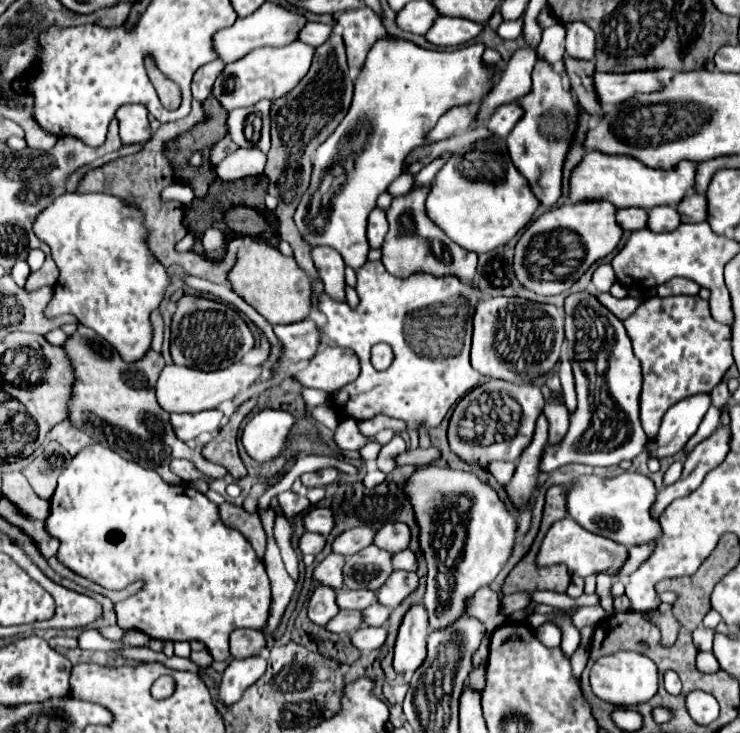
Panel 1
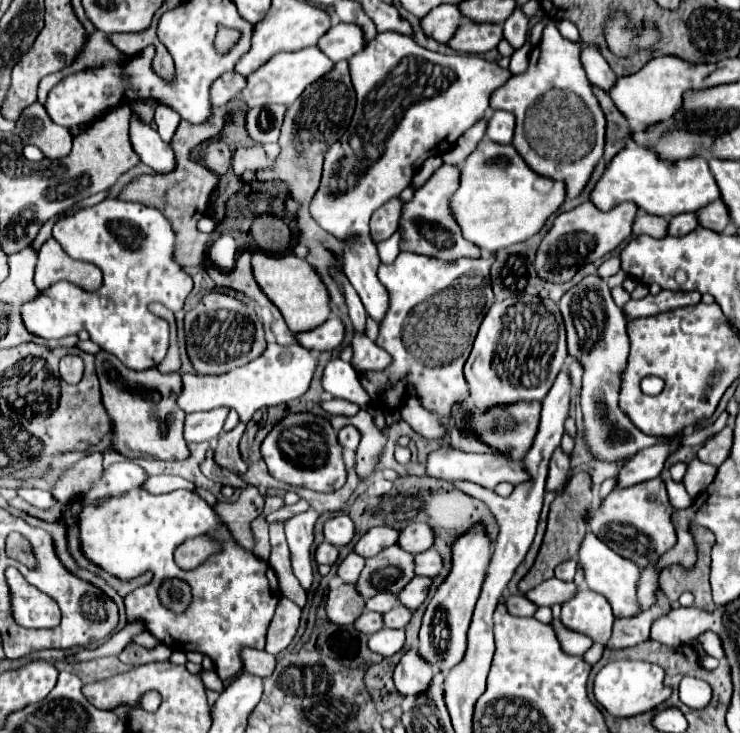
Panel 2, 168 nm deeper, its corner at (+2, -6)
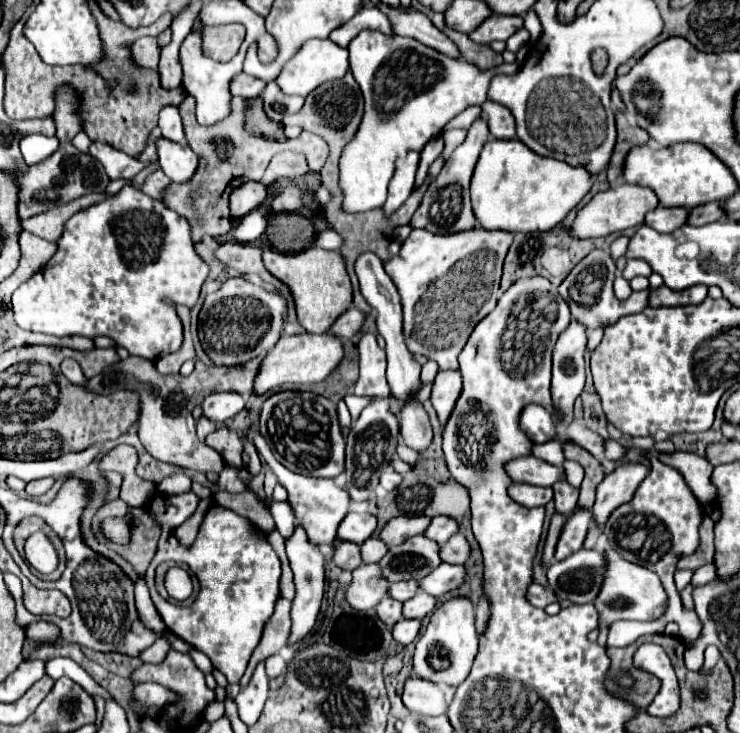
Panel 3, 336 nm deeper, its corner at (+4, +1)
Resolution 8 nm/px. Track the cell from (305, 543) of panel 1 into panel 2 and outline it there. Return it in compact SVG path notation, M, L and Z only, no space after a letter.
M322 543L318 549L316 549L316 563L326 563L326 565L334 565L338 561L338 555L340 555L340 549L330 545L330 543Z

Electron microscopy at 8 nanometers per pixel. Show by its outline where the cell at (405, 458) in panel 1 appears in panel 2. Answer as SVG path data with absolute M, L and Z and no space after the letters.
M434 451L428 457L428 475L430 477L440 477L440 479L470 479L486 489L494 489L498 483L512 483L512 485L520 485L530 481L530 473L524 469L522 461L512 461L506 457L498 457L498 455L478 455L478 453L458 453L458 451Z

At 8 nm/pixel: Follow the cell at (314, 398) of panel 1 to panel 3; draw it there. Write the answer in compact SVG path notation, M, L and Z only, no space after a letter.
M346 394L344 396L344 402L346 402L346 406L348 406L348 410L350 410L350 414L352 414L352 418L356 420L358 418L358 414L364 410L364 406L366 406L366 398L364 396L356 396L356 394Z

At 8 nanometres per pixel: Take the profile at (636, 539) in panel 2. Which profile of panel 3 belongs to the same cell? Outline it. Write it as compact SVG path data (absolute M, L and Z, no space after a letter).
M647 455L650 463L650 474L640 482L636 488L636 494L632 502L626 502L624 506L618 506L606 526L604 534L610 540L610 544L616 548L616 552L638 566L646 566L654 574L658 574L666 594L666 610L660 618L650 620L650 622L614 622L614 626L608 630L608 646L630 646L644 634L656 634L658 630L664 630L668 622L676 622L680 626L680 636L692 644L696 638L700 638L702 626L694 610L686 610L680 594L674 586L674 570L676 570L676 560L684 554L692 554L698 546L698 526L702 522L702 512L698 508L698 500L690 492L690 488L684 484L684 478L678 470L672 466L660 462L656 456Z

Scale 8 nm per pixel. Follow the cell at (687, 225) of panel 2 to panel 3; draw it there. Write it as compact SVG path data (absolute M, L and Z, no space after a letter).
M708 202L708 204L700 204L696 208L692 208L688 212L688 224L690 226L704 226L710 222L716 222L722 218L722 208L720 202Z

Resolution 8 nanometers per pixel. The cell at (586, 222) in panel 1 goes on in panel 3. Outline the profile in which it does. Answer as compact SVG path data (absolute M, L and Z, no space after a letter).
M620 184L616 188L608 188L604 192L598 192L582 210L578 210L576 220L570 226L568 234L572 234L572 238L578 238L578 240L604 238L608 234L640 226L644 222L646 212L654 210L656 206L658 206L658 198L650 188L634 186L634 184Z

